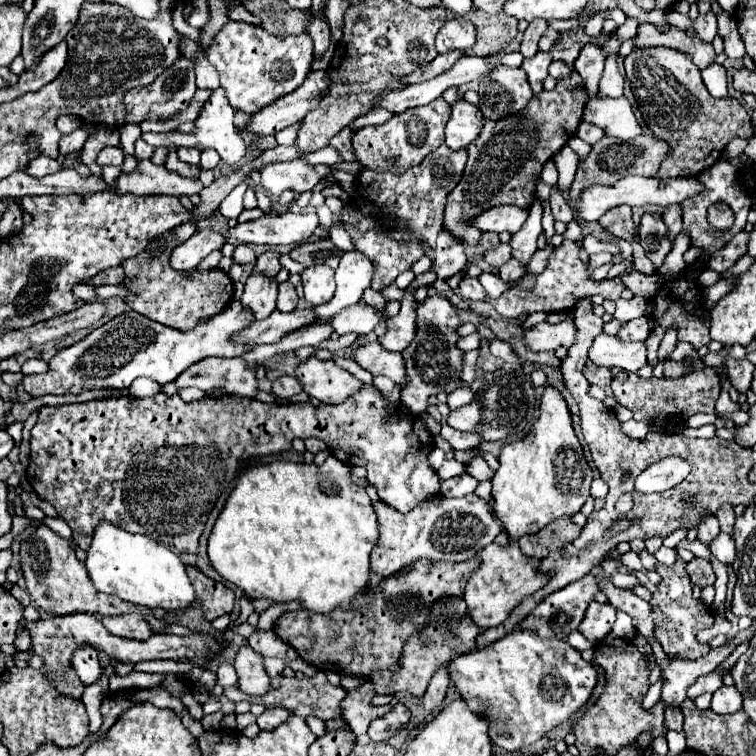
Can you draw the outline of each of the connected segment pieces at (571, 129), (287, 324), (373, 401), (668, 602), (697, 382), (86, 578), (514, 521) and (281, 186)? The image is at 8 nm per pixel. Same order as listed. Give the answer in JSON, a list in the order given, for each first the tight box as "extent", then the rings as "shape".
[{"extent":[444,69,586,245],"shape":[[[572,69],[572,75],[558,81],[558,87],[552,93],[544,91],[532,97],[518,115],[500,121],[486,121],[480,137],[468,147],[468,163],[460,183],[448,195],[444,227],[464,243],[476,245],[482,233],[468,225],[470,217],[500,205],[526,207],[534,197],[534,181],[540,175],[542,165],[566,145],[570,135],[576,133],[586,103],[586,87],[580,75]]]},{"extent":[234,309,314,345],"shape":[[[312,309],[304,311],[292,311],[292,313],[282,313],[274,311],[270,317],[262,321],[254,321],[248,329],[244,329],[240,335],[234,337],[236,343],[246,343],[246,345],[260,345],[260,343],[278,343],[284,335],[290,331],[296,331],[304,325],[310,325],[314,321]]]},{"extent":[26,385,440,553],"shape":[[[362,385],[346,403],[322,403],[318,407],[312,403],[262,403],[238,395],[184,403],[180,395],[166,395],[164,391],[144,399],[122,395],[76,405],[42,407],[38,423],[32,429],[26,479],[38,497],[48,501],[72,527],[72,537],[84,551],[90,547],[94,527],[98,527],[100,521],[110,521],[130,533],[142,533],[158,543],[176,547],[178,553],[198,553],[198,537],[202,535],[212,505],[236,479],[240,463],[288,451],[294,437],[322,439],[342,463],[364,467],[380,499],[400,513],[412,511],[418,503],[440,493],[440,479],[428,463],[434,437],[426,423],[402,405],[388,409],[382,393],[374,385]]]},{"extent":[650,557,714,657],"shape":[[[678,557],[674,565],[666,567],[662,563],[656,563],[654,571],[660,575],[660,583],[656,585],[656,591],[652,593],[650,607],[652,607],[652,619],[654,619],[654,635],[658,643],[662,645],[666,655],[680,655],[680,657],[704,657],[710,647],[696,641],[696,633],[700,629],[708,629],[714,623],[712,613],[704,611],[704,605],[700,599],[692,597],[692,587],[684,569],[684,561]]]},{"extent":[612,367,720,425],"shape":[[[712,367],[690,371],[678,379],[642,379],[636,373],[620,371],[612,379],[612,393],[620,405],[634,413],[636,421],[648,425],[684,425],[694,413],[714,413],[714,403],[720,395],[720,377]]]},{"extent":[20,525,150,617],"shape":[[[48,525],[36,527],[32,535],[22,539],[20,543],[20,569],[26,581],[26,589],[34,601],[34,605],[46,613],[68,615],[68,613],[98,613],[102,617],[110,615],[126,615],[126,613],[146,613],[150,609],[136,607],[126,603],[114,595],[102,595],[94,583],[90,583],[90,575],[86,575],[86,567],[78,561],[76,553],[70,549],[68,541],[52,531]]]},{"extent":[492,387,592,541],"shape":[[[554,387],[544,389],[540,411],[542,411],[542,415],[540,415],[538,423],[534,425],[534,429],[522,441],[504,445],[504,449],[502,449],[500,457],[498,457],[500,469],[492,477],[494,513],[496,513],[498,521],[500,521],[500,525],[510,535],[510,541],[518,541],[524,535],[536,533],[542,527],[546,527],[548,523],[552,523],[554,519],[560,519],[564,515],[566,517],[576,515],[582,509],[582,505],[586,503],[586,499],[590,497],[592,469],[588,467],[588,463],[584,459],[582,445],[578,443],[576,433],[572,429],[570,411],[566,407],[564,397],[558,393],[558,389],[554,389]]]},{"extent":[260,159,320,197],"shape":[[[304,159],[266,165],[260,171],[260,175],[264,189],[274,197],[278,197],[284,191],[294,191],[294,193],[312,191],[320,183],[320,175],[316,173],[314,165],[310,165]]]}]

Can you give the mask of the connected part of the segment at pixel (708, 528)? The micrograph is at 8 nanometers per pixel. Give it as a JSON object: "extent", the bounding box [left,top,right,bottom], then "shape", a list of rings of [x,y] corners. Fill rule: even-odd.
{"extent":[698,513,720,545],"shape":[[[708,513],[708,515],[702,519],[702,523],[698,525],[698,539],[700,539],[704,545],[708,545],[708,543],[712,543],[712,541],[718,537],[718,533],[720,533],[720,529],[718,529],[718,519],[716,519],[712,513]]]}

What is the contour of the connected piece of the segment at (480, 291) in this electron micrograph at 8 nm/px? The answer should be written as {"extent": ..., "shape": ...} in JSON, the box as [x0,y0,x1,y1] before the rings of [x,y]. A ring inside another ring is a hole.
{"extent":[459,239,636,319],"shape":[[[564,239],[564,243],[552,251],[552,255],[548,259],[548,267],[544,269],[544,273],[536,275],[532,289],[522,289],[522,287],[514,285],[508,291],[504,291],[498,299],[490,299],[478,278],[470,277],[462,279],[459,289],[463,299],[472,302],[486,301],[486,303],[492,303],[502,317],[516,319],[522,313],[536,313],[536,311],[542,311],[542,313],[568,313],[568,311],[572,311],[576,307],[576,303],[580,299],[592,297],[592,295],[602,295],[604,299],[614,299],[616,301],[616,299],[620,299],[620,293],[626,289],[626,285],[622,283],[622,275],[628,275],[628,273],[634,273],[634,271],[636,271],[634,263],[630,261],[630,265],[622,273],[618,273],[616,277],[606,277],[602,281],[596,281],[588,271],[588,263],[580,259],[580,243]]]}

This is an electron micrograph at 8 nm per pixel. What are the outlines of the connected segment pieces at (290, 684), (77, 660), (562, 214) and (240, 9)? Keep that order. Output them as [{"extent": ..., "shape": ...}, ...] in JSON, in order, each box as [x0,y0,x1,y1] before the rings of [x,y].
[{"extent":[224,671,346,721],"shape":[[[320,671],[316,677],[294,677],[294,679],[288,679],[288,677],[272,677],[270,681],[270,689],[266,695],[262,697],[252,697],[252,695],[246,695],[242,691],[238,691],[238,687],[228,687],[224,689],[224,695],[230,699],[230,701],[250,701],[250,703],[262,703],[266,707],[282,707],[294,715],[300,715],[300,717],[318,717],[322,721],[328,721],[328,719],[334,719],[334,717],[340,717],[340,701],[346,697],[346,691],[342,687],[332,687],[326,679],[326,675]]]},{"extent":[72,645,102,685],"shape":[[[86,645],[84,649],[74,651],[72,667],[76,669],[76,673],[84,685],[92,685],[94,681],[98,681],[98,677],[102,673],[100,663],[98,663],[98,653],[92,645]]]},{"extent":[550,187,574,223],"shape":[[[552,187],[552,191],[550,191],[550,207],[552,207],[554,219],[564,221],[564,223],[570,223],[574,219],[572,209],[568,207],[568,203],[566,203],[566,199],[558,187]]]},{"extent":[228,5,260,27],"shape":[[[244,5],[234,7],[234,9],[232,9],[232,13],[228,13],[228,17],[230,17],[230,19],[236,19],[236,21],[246,21],[246,23],[252,23],[252,25],[256,25],[256,27],[260,25],[260,19],[258,19],[258,17],[254,17],[252,13],[248,13]]]}]

